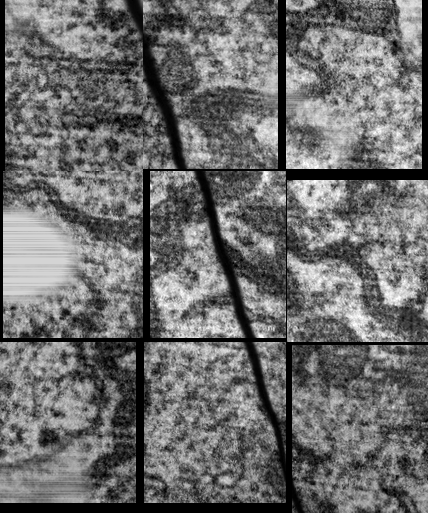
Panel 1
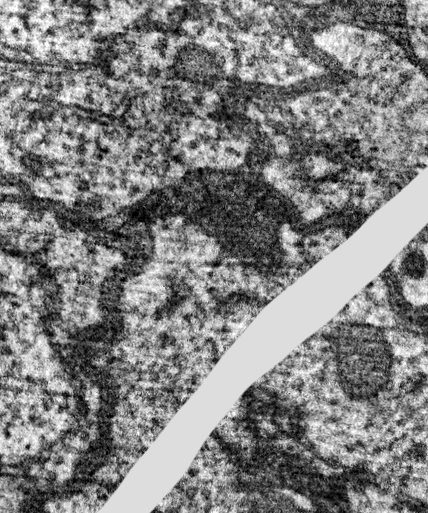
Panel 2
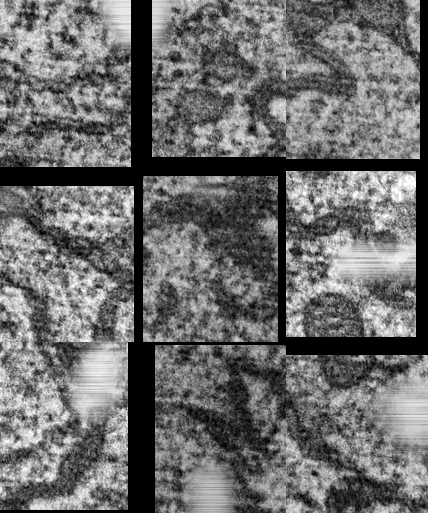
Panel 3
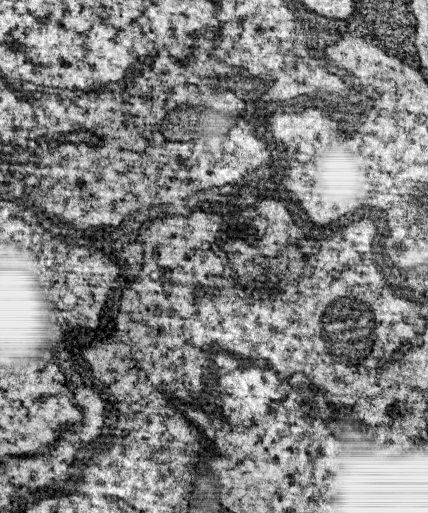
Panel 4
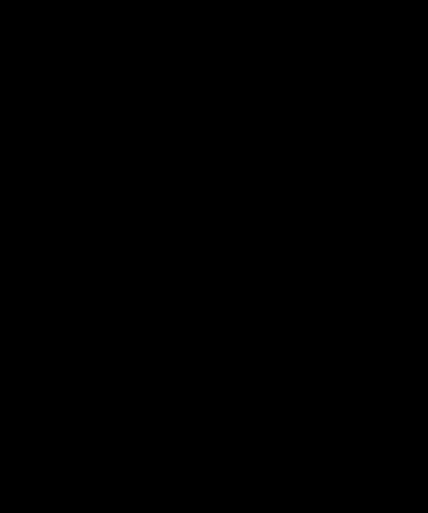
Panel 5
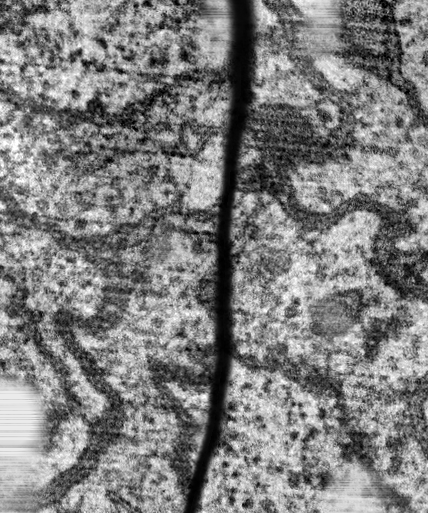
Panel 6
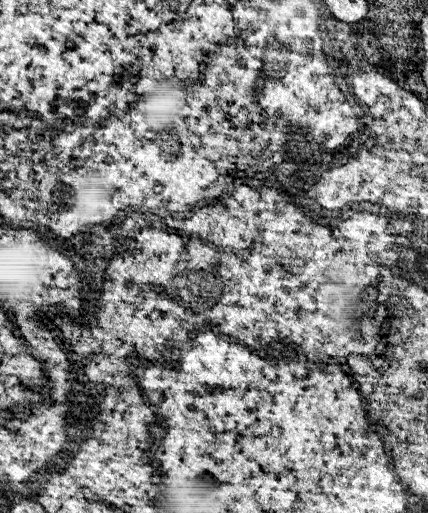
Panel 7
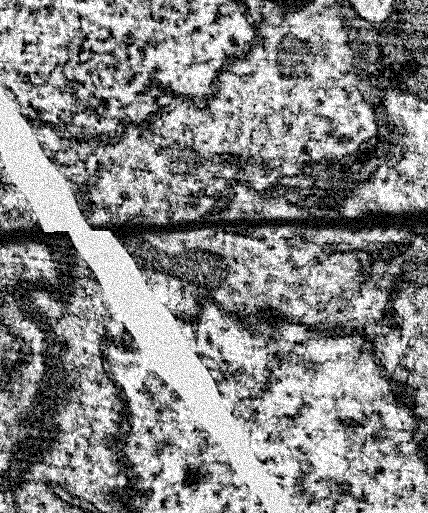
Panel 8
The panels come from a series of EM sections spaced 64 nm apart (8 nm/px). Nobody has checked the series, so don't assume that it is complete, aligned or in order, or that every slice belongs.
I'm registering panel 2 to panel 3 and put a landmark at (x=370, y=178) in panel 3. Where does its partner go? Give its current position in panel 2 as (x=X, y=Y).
(x=371, y=172)

